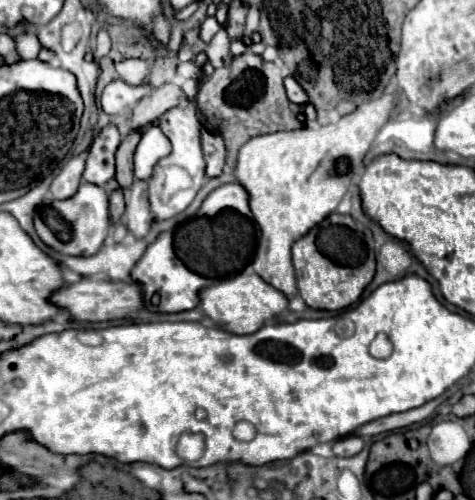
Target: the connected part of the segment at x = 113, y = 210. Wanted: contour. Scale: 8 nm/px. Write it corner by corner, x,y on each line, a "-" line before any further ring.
118,188
110,194
110,220
112,220
112,224
118,224
122,214
124,214
124,194

